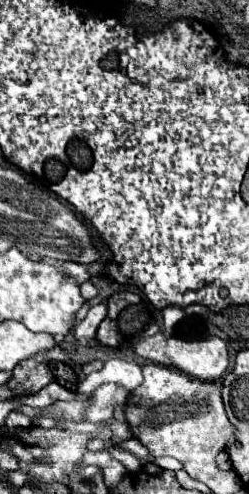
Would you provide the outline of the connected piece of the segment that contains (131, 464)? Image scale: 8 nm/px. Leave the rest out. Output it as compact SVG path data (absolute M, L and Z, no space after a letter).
M113 447L111 449L111 455L117 459L117 461L121 461L129 471L139 471L141 469L141 463L139 463L139 459L135 457L135 455L131 455L129 451L125 453L125 451L121 451L121 449L117 449L117 447Z

